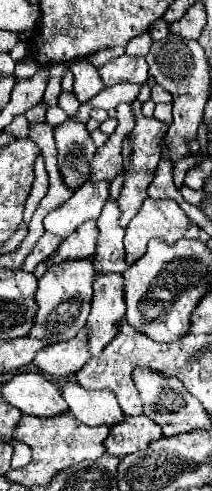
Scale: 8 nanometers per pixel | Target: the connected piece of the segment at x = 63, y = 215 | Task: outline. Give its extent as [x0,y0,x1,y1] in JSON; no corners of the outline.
[45,180,109,238]

